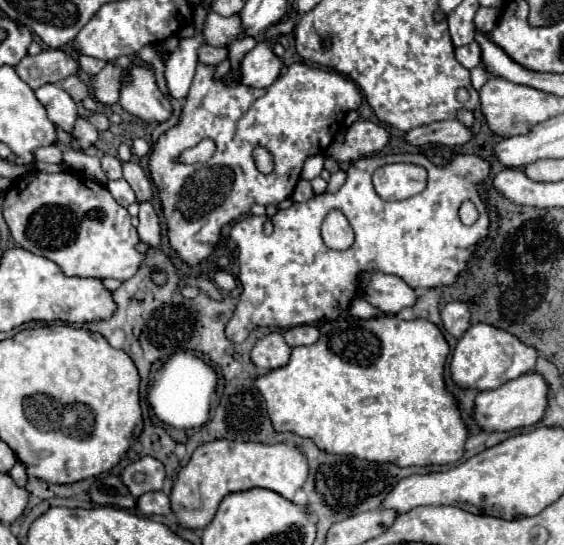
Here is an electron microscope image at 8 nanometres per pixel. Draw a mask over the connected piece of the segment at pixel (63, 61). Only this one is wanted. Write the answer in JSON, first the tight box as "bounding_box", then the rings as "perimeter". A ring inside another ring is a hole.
{"bounding_box":[16,49,78,89],"perimeter":[[[46,49],[38,55],[26,55],[16,67],[16,73],[30,89],[38,89],[74,75],[76,69],[78,63],[62,49]]]}

